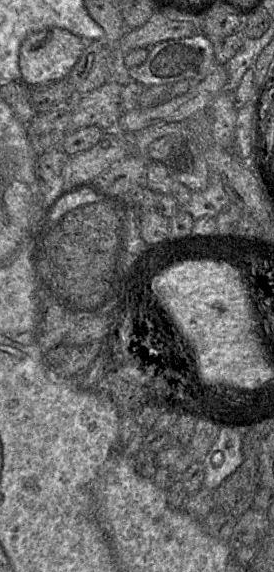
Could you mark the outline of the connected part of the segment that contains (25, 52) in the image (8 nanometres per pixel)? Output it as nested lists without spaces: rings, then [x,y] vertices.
[[[48,28],[28,35],[20,46],[19,68],[21,82],[31,87],[46,82],[67,79],[67,76],[79,60],[86,42],[61,28]]]

